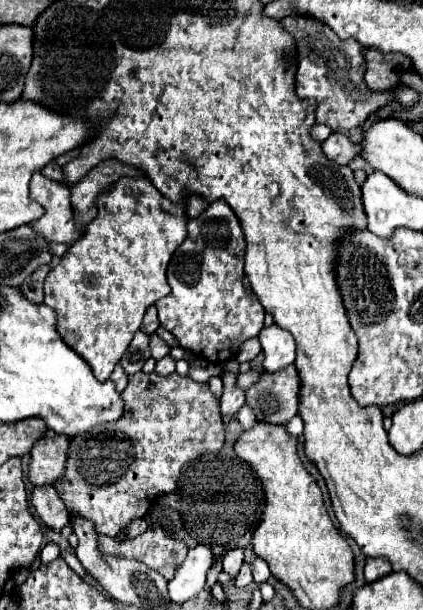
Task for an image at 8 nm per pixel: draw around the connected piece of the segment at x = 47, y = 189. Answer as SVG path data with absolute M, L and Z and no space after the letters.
M35 172L31 178L31 198L45 208L45 214L33 222L33 228L49 242L73 244L83 236L85 230L77 228L71 208L71 190L65 184Z

